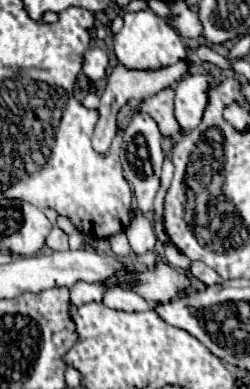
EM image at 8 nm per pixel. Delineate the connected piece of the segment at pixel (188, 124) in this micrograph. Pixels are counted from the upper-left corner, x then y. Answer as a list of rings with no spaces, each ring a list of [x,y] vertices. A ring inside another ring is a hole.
[[[209,73],[187,75],[175,87],[175,117],[183,131],[191,131],[201,123],[209,103],[209,87],[213,79]]]

